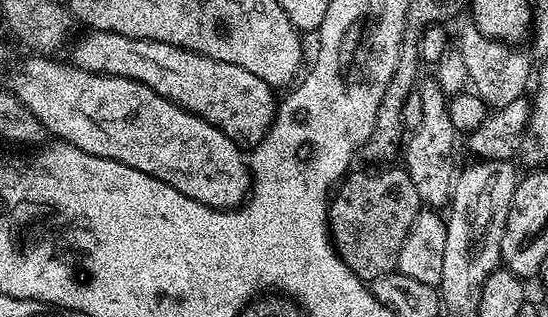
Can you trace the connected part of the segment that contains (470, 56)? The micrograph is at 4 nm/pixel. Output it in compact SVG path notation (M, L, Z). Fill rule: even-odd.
M466 22L458 32L457 45L464 58L469 83L476 95L483 98L484 103L490 108L505 108L510 103L523 99L524 90L532 76L530 60L517 47L484 36L475 24Z

